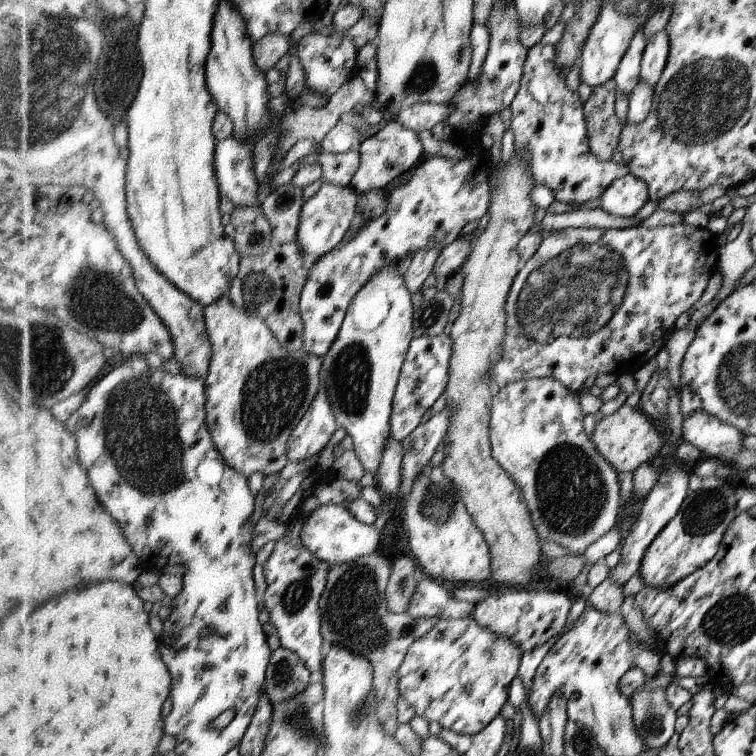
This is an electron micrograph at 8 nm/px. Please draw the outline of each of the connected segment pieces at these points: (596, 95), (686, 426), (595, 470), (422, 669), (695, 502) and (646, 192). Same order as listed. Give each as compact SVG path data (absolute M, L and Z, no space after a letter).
M612 78L600 87L594 87L583 104L591 151L601 161L611 160L623 127L614 111L616 91L617 84Z
M694 411L691 415L683 418L683 438L682 440L694 443L696 448L705 452L712 459L720 459L728 464L733 464L734 455L737 455L743 445L745 435L736 427L722 423L717 416L706 411Z
M538 377L528 380L519 380L514 383L507 384L506 387L501 388L493 396L493 404L491 408L491 422L490 422L490 437L491 448L494 458L499 461L511 479L519 487L520 492L523 493L523 499L527 503L528 512L531 513L531 521L536 532L540 533L540 538L543 540L552 540L556 544L560 544L572 555L578 558L583 558L584 551L593 542L603 538L603 536L614 528L618 514L620 514L620 478L616 474L616 470L610 466L610 463L598 454L590 442L590 438L584 432L582 426L582 412L580 412L581 404L578 404L578 394L574 394L562 381L556 378Z
M472 616L437 621L432 630L412 642L398 667L399 696L414 707L417 716L429 723L438 723L442 729L461 735L475 735L500 714L502 706L510 698L511 682L519 672L522 658L518 643L483 627Z
M725 483L714 489L689 491L678 514L660 531L642 557L639 574L644 585L668 589L698 571L718 552L736 510L734 490Z
M626 175L616 179L600 197L600 207L617 217L634 217L650 200L650 188L642 179Z

